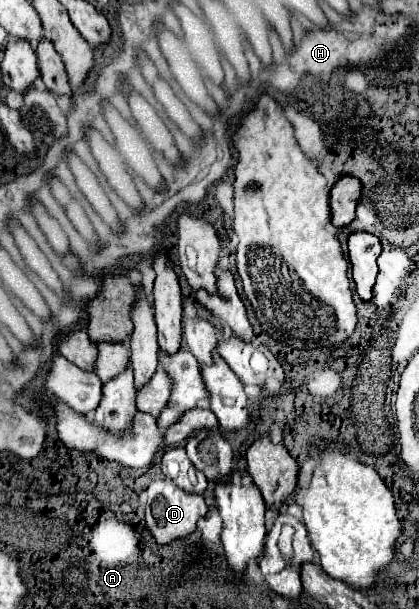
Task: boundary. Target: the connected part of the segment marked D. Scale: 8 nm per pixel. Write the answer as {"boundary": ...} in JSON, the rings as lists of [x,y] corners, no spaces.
{"boundary":[[[169,479],[153,481],[147,487],[145,521],[147,521],[147,529],[151,531],[151,535],[155,537],[159,545],[167,545],[175,539],[183,539],[191,535],[197,529],[197,521],[203,519],[205,515],[207,515],[205,499],[201,495],[189,495],[189,493],[179,491],[179,487],[175,487],[175,483],[171,483]]]}

